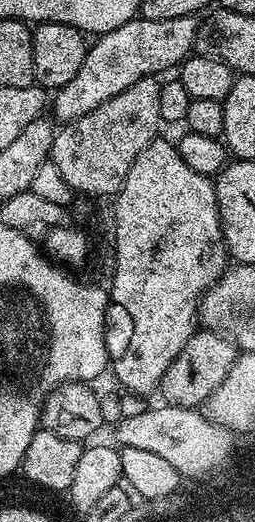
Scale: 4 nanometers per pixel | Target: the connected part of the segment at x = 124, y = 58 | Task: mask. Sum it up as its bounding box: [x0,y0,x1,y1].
[56,16,199,123]

